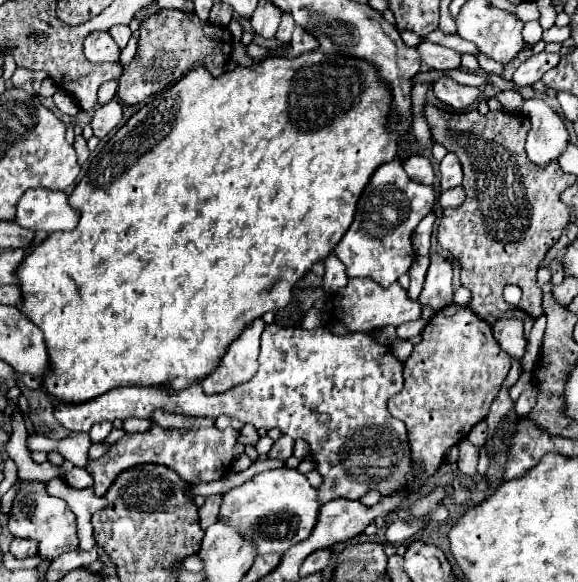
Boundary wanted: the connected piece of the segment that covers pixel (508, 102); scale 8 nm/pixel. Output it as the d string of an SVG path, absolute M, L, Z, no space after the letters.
M515 90L501 91L496 95L496 98L508 112L522 110L524 100L522 96Z

